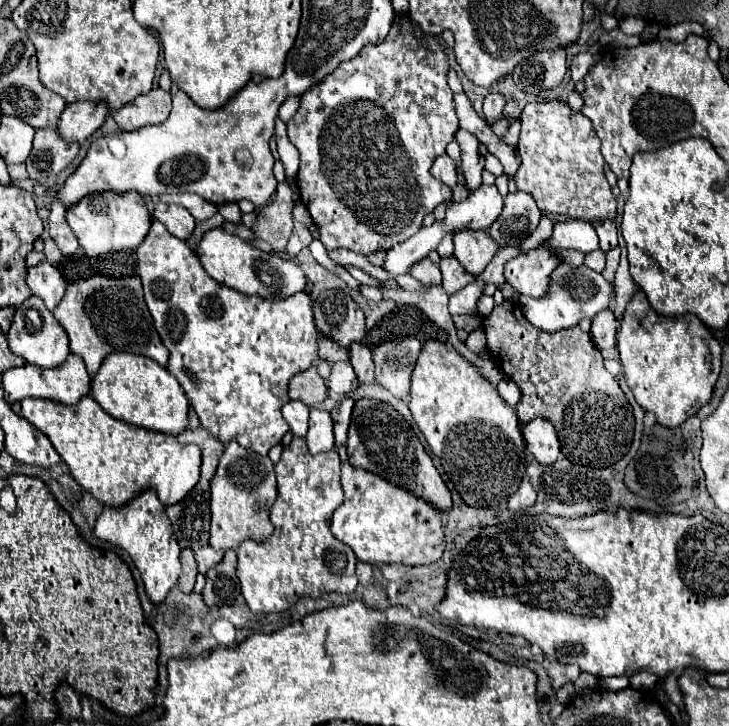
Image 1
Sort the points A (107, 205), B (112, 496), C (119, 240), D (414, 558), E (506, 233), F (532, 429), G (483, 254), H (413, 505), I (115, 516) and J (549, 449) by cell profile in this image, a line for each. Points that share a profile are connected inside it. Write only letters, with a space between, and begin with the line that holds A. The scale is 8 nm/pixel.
A C
B
D H
E
F J
G
I

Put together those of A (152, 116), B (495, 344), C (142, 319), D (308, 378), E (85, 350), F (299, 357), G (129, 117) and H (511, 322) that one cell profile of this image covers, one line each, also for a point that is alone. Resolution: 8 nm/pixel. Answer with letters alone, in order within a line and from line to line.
A G
B H
C E
D
F

